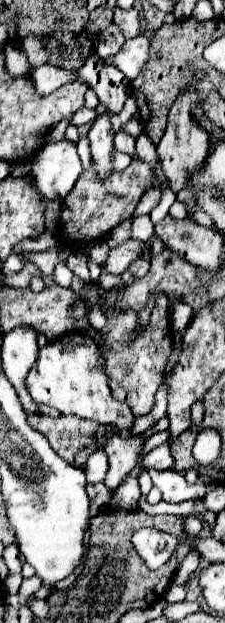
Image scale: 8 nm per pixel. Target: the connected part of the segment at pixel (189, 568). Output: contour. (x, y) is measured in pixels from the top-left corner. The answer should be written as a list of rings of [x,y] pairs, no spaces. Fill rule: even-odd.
[[[190,551],[188,557],[178,565],[174,574],[173,582],[180,585],[186,585],[188,579],[190,579],[190,575],[198,571],[198,565],[200,565],[200,557],[198,557],[198,553]]]

